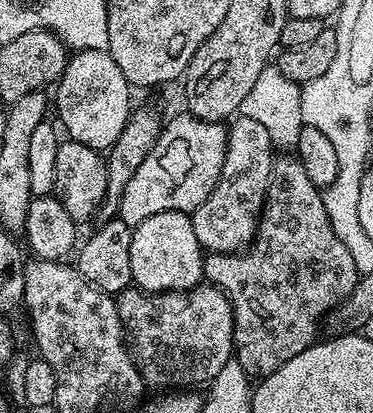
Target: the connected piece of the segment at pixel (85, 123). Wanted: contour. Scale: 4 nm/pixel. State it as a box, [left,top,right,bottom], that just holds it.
[53,51,133,153]

